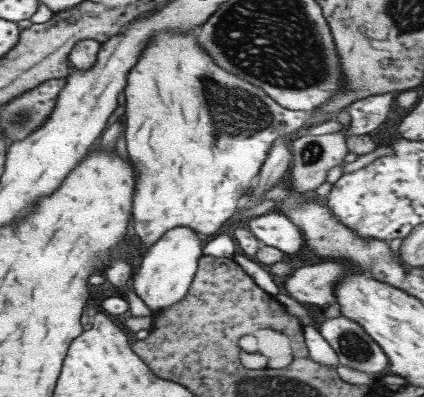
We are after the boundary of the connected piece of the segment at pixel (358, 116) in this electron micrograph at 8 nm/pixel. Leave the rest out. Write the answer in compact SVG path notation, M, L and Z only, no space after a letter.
M388 92L379 96L372 95L344 107L342 111L346 111L351 117L348 135L366 135L374 131L387 119L390 107L398 94L399 92Z

